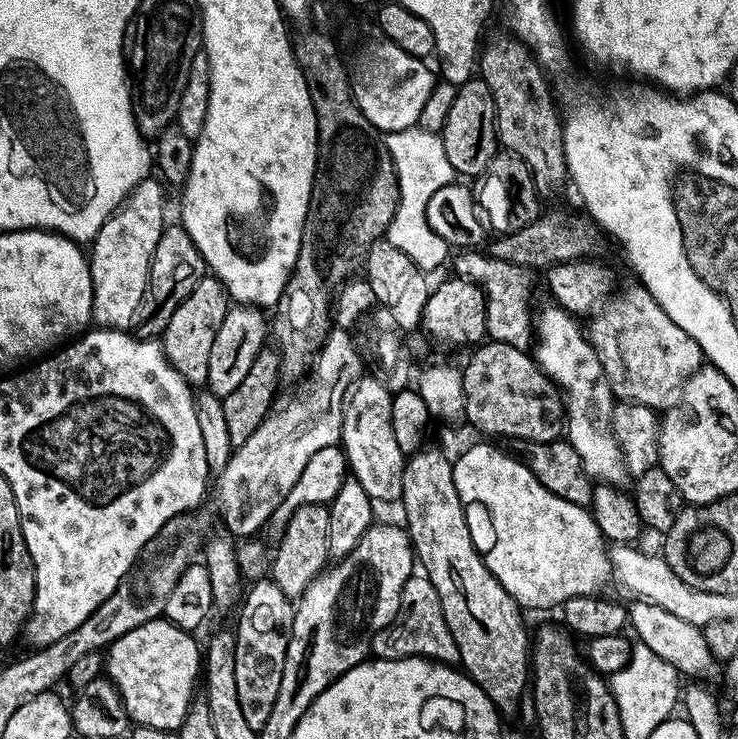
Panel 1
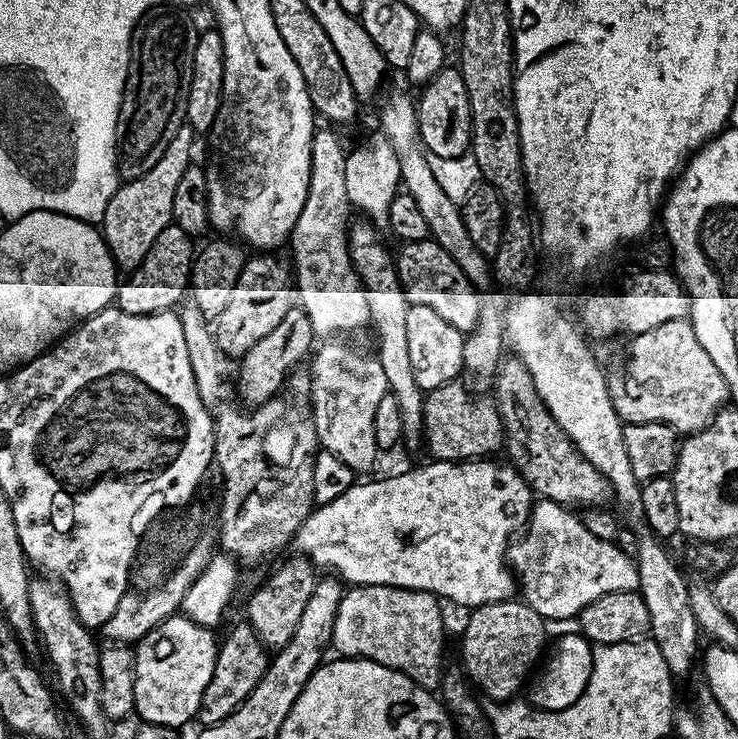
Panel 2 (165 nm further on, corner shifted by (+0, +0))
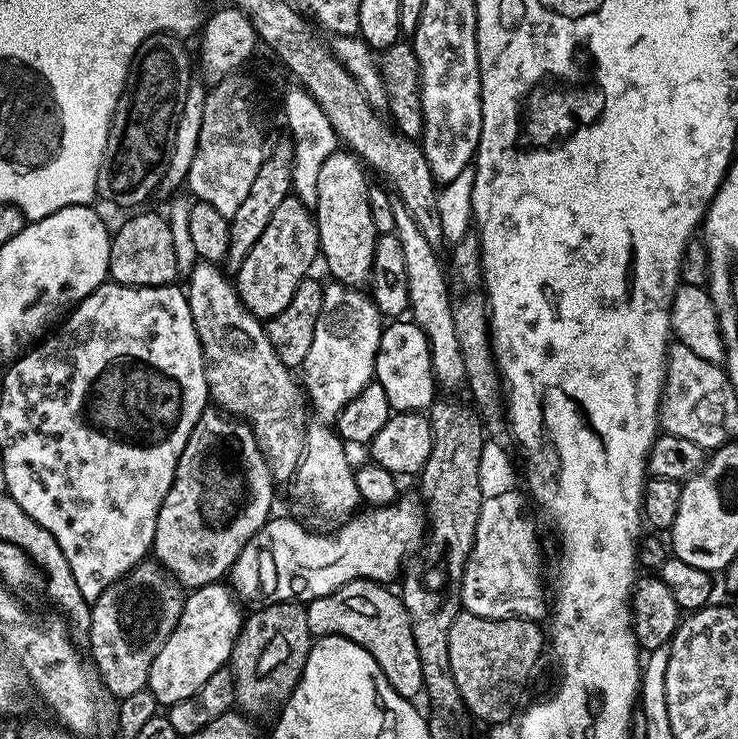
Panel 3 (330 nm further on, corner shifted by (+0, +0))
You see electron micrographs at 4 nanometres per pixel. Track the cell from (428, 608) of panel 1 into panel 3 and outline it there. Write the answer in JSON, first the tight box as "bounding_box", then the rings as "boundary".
{"bounding_box":[306,580,424,698],"boundary":[[[374,580],[350,582],[322,598],[307,601],[306,622],[310,626],[313,637],[337,635],[362,646],[362,650],[369,652],[374,658],[374,662],[378,662],[382,674],[386,674],[390,686],[394,686],[394,690],[399,696],[416,698],[416,695],[419,697],[424,690],[422,662],[418,662],[418,646],[414,646],[414,634],[410,630],[410,618],[404,609],[404,601],[393,589],[391,592],[388,588],[391,587]]]}

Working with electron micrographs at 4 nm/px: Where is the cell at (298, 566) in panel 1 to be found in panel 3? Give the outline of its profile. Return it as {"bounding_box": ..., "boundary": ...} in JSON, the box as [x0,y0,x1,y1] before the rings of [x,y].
{"bounding_box":[230,600,314,718],"boundary":[[[287,600],[281,604],[266,604],[243,617],[240,625],[240,633],[232,647],[230,671],[234,682],[234,694],[236,695],[235,707],[243,715],[249,718],[256,716],[275,717],[288,700],[288,695],[296,689],[296,683],[306,666],[308,652],[314,643],[314,637],[310,626],[306,622],[307,607],[303,603]]]}

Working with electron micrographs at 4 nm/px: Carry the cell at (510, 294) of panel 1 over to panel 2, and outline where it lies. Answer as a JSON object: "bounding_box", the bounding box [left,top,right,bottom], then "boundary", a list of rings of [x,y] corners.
{"bounding_box":[395,238,482,334],"boundary":[[[431,238],[413,240],[401,248],[404,249],[401,250],[400,256],[398,252],[395,257],[396,272],[400,275],[400,282],[408,296],[409,305],[430,306],[430,310],[442,314],[442,318],[446,318],[446,322],[450,322],[450,326],[454,326],[458,331],[465,334],[473,332],[482,315],[481,293],[458,266],[458,262],[454,262],[448,251]]]}

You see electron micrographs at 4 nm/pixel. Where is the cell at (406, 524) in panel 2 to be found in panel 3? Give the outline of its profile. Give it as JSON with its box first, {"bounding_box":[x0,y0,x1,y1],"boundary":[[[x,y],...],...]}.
{"bounding_box":[230,495,426,606],"boundary":[[[401,495],[395,502],[364,510],[368,512],[361,511],[360,520],[353,519],[351,522],[341,523],[331,534],[317,534],[299,520],[289,518],[287,515],[280,516],[277,520],[276,517],[269,518],[257,530],[254,538],[250,538],[246,546],[242,546],[242,554],[238,554],[232,567],[230,587],[237,601],[245,605],[252,604],[248,606],[281,604],[287,600],[307,602],[322,598],[355,580],[395,581],[401,575],[408,557],[420,547],[426,535],[426,513],[421,501],[415,495],[403,496]]]}

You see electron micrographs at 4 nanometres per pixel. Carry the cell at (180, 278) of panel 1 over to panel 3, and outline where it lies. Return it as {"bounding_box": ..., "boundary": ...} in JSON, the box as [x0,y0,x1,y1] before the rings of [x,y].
{"bounding_box":[108,212,178,288],"boundary":[[[140,212],[132,216],[120,229],[111,233],[110,262],[108,275],[111,283],[130,286],[131,288],[161,288],[167,284],[175,285],[178,279],[176,259],[174,258],[174,237],[170,235],[170,226],[163,215],[156,212]]]}

